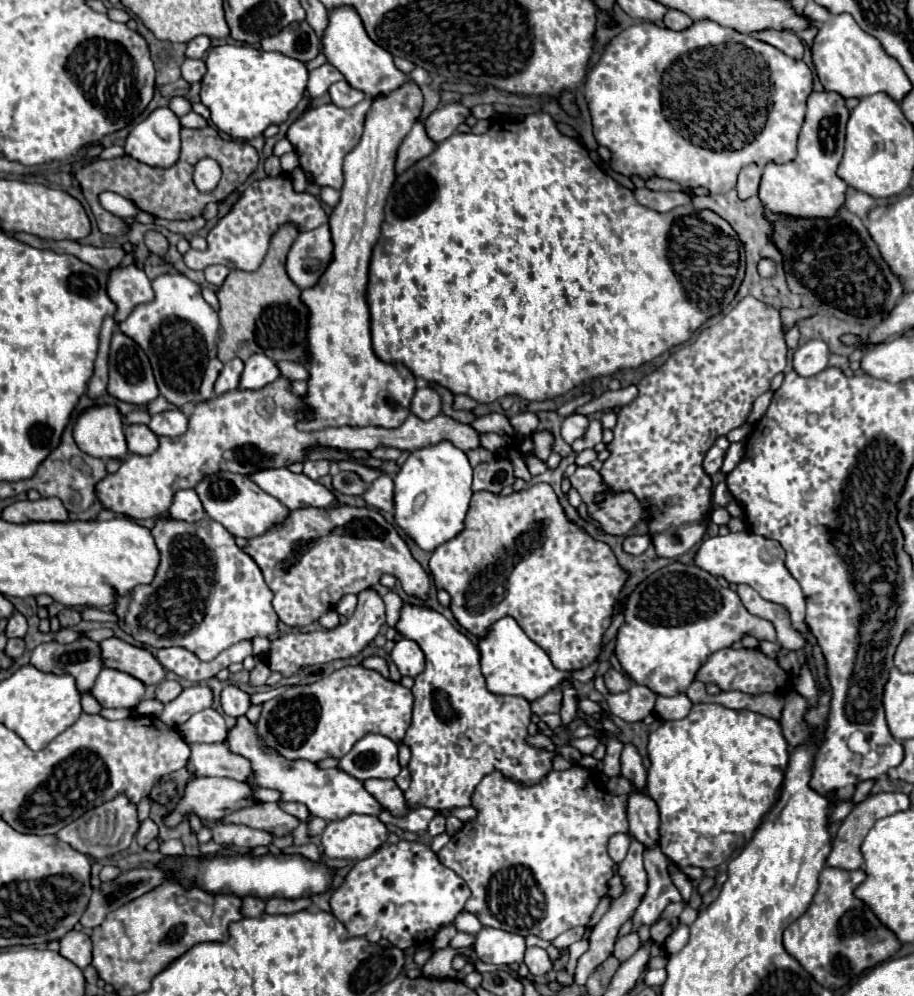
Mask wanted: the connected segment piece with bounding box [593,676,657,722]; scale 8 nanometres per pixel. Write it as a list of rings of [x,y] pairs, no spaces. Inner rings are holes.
[[[596,676],[593,681],[596,690],[607,700],[609,710],[611,710],[613,716],[623,718],[625,722],[639,722],[653,712],[657,694],[651,692],[647,686],[633,684],[625,692],[611,694],[604,684],[603,676]]]

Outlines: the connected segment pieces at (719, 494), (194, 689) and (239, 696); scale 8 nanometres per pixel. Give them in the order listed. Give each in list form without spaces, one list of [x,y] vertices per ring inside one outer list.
[[[721,482],[721,484],[717,484],[717,488],[713,490],[713,502],[717,506],[726,507],[729,502],[731,502],[731,494],[729,494],[729,490],[727,490],[727,484],[725,482]]]
[[[191,686],[191,688],[185,688],[173,702],[165,704],[163,712],[161,712],[161,722],[171,726],[171,728],[177,728],[181,724],[185,724],[195,712],[201,712],[205,708],[209,708],[213,702],[213,694],[211,694],[211,688],[207,686]]]
[[[225,686],[221,692],[221,708],[227,716],[239,718],[249,710],[249,694],[239,690],[237,686]]]

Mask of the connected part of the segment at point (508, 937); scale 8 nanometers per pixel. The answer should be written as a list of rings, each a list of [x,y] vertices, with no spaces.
[[[481,928],[475,936],[477,948],[475,954],[487,964],[507,966],[507,964],[521,964],[525,954],[525,938],[521,934],[511,934],[497,928]]]

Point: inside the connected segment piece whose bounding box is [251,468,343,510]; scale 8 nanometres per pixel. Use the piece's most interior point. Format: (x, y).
(296, 491)

